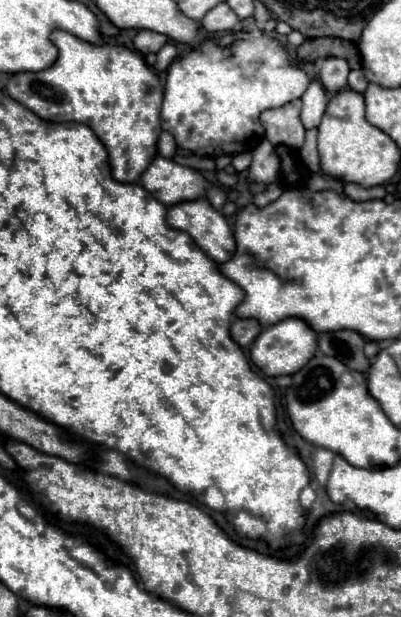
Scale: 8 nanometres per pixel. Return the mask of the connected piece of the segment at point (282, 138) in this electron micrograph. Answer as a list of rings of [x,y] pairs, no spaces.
[[[294,100],[294,102],[288,102],[286,106],[262,112],[260,122],[264,124],[266,138],[274,146],[286,144],[292,148],[302,148],[304,128],[300,122],[300,108],[302,108],[300,100]]]

